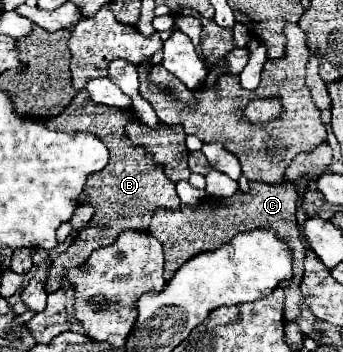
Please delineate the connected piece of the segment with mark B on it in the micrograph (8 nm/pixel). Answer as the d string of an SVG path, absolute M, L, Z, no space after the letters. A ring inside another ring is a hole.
M78 91L78 95L72 99L72 103L56 117L50 119L38 119L42 125L48 129L64 131L64 133L94 133L100 137L100 141L108 147L110 151L110 161L106 169L88 175L88 181L84 185L84 191L78 197L78 203L94 207L94 217L90 225L82 231L76 233L74 241L70 247L52 263L50 277L54 279L54 287L60 287L60 279L64 277L64 271L70 267L80 265L90 251L96 247L104 247L116 241L116 237L126 231L126 229L136 229L136 231L146 231L150 227L150 219L156 209L180 209L180 197L176 193L176 187L166 175L162 175L162 167L158 167L152 157L144 151L144 147L134 145L126 133L124 125L128 123L128 117L124 113L118 113L116 107L92 103L88 99L86 91Z

